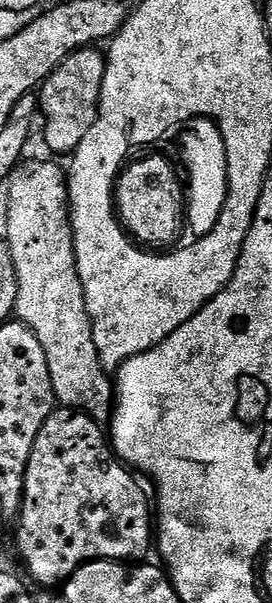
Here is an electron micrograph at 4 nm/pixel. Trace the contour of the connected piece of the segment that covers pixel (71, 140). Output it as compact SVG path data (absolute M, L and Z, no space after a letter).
M98 48L78 49L48 75L41 86L41 121L47 124L43 137L55 153L74 154L76 147L89 135L99 117L101 83L105 79L107 58Z

